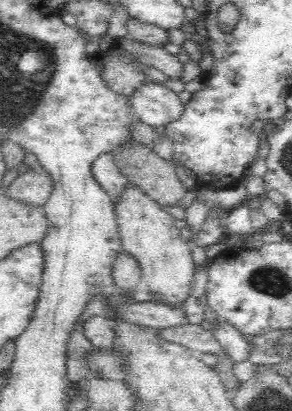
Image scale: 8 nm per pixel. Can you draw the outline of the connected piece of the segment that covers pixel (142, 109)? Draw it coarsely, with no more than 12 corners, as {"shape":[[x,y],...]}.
{"shape":[[144,82],[129,99],[135,118],[160,132],[180,119],[178,93]]}

